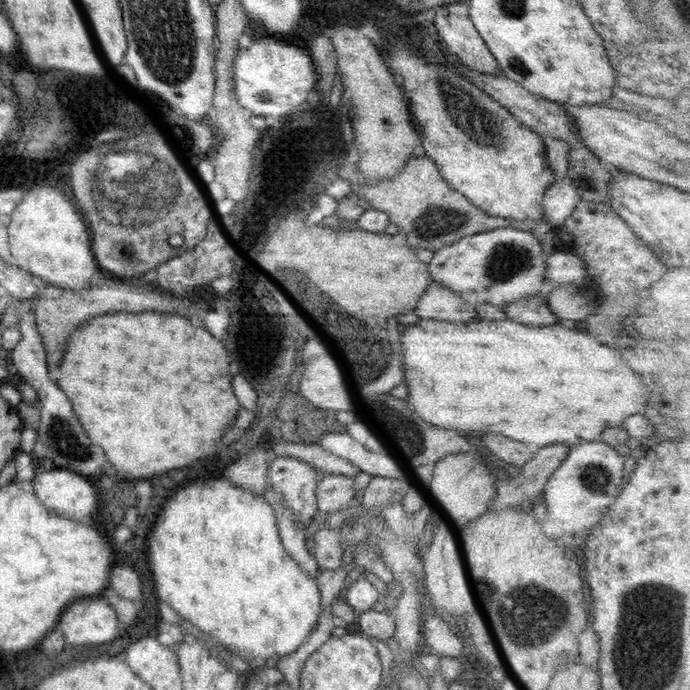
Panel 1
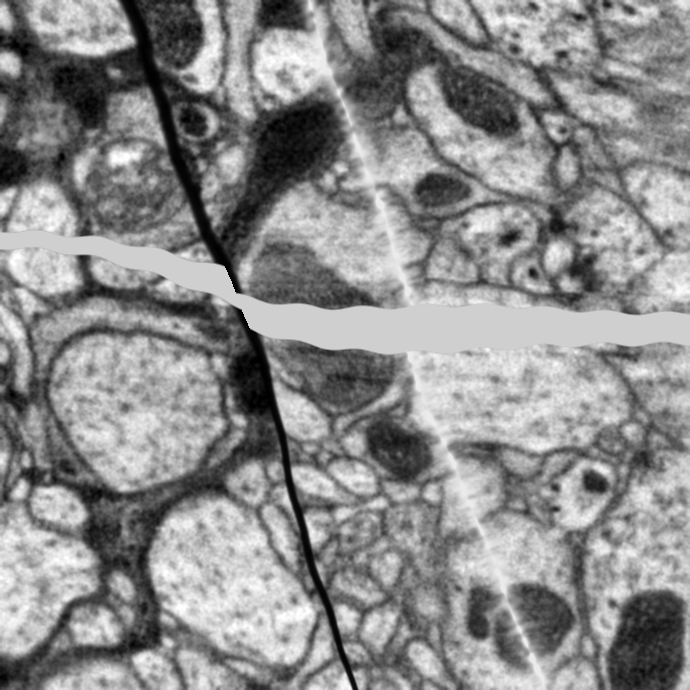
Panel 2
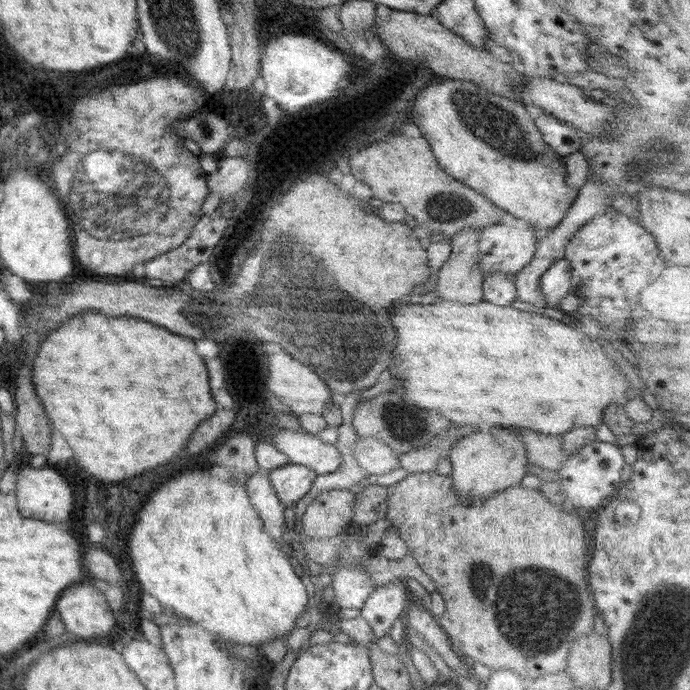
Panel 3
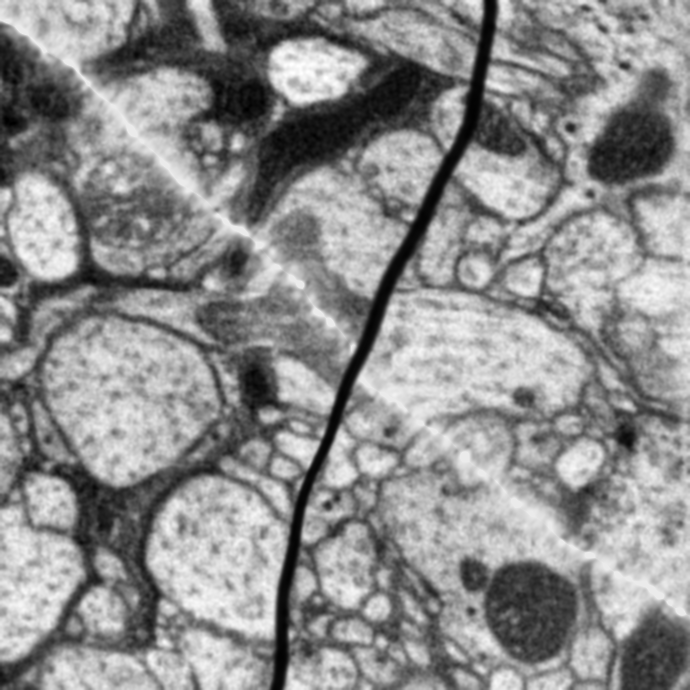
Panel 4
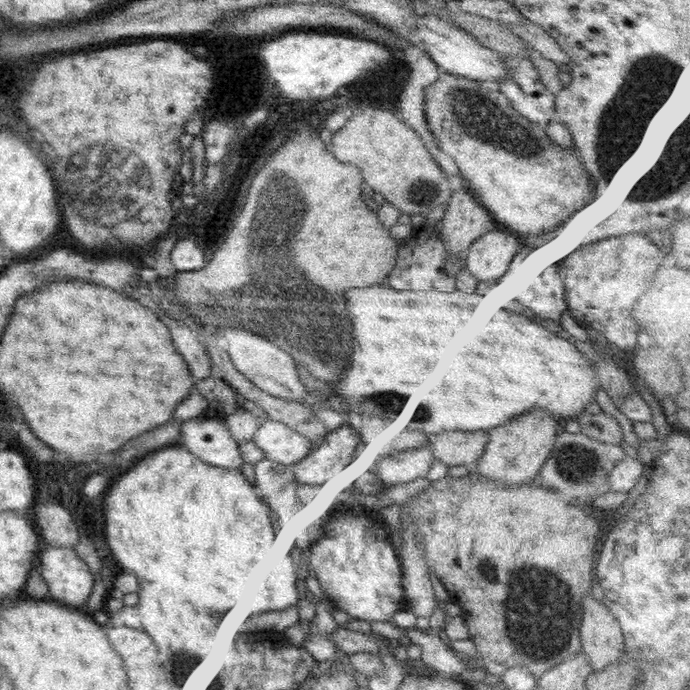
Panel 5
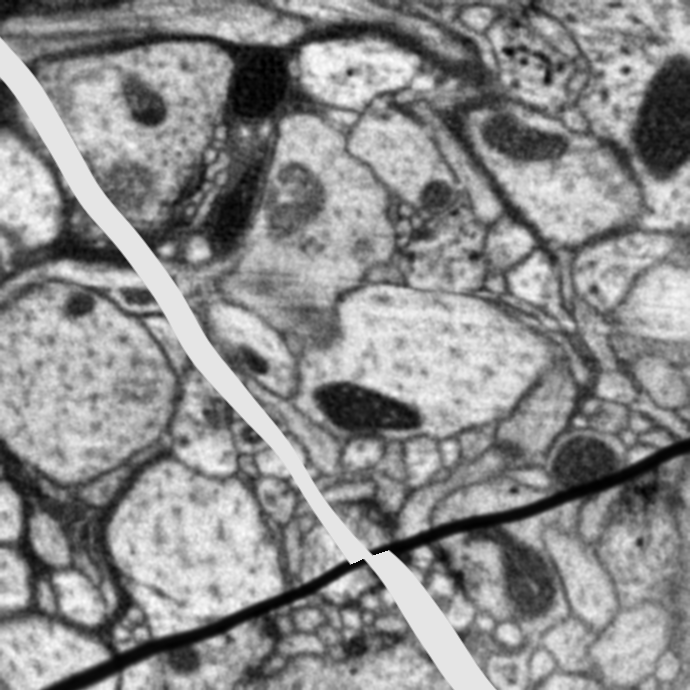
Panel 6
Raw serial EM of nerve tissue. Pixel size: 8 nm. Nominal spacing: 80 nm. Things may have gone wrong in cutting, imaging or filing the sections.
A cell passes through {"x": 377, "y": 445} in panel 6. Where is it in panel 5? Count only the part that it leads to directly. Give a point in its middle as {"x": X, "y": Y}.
{"x": 329, "y": 464}

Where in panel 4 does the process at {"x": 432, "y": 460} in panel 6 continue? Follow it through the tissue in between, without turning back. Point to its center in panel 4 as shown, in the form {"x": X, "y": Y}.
{"x": 376, "y": 462}

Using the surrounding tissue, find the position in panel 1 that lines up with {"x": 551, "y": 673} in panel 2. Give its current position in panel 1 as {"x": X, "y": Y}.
{"x": 552, "y": 667}

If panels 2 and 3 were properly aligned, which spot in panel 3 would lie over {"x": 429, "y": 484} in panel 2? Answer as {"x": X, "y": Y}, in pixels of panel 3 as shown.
{"x": 438, "y": 457}

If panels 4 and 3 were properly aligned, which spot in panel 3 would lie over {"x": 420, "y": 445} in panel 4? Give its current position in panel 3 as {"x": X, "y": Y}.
{"x": 428, "y": 447}

